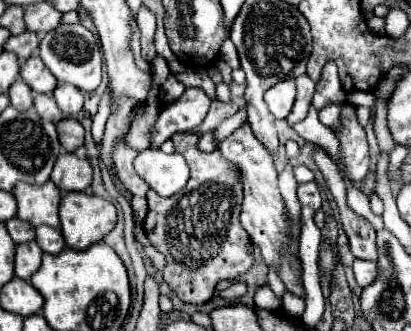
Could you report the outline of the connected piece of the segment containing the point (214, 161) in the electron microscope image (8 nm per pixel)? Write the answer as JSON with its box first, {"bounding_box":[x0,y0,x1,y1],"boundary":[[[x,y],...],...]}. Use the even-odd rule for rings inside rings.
{"bounding_box":[143,133,253,305],"boundary":[[[175,133],[171,137],[175,151],[185,157],[185,161],[191,167],[191,177],[187,187],[183,191],[177,191],[171,197],[161,197],[157,193],[147,193],[149,201],[149,213],[145,217],[143,229],[151,245],[165,257],[165,281],[169,283],[171,289],[177,291],[179,299],[185,303],[201,305],[207,303],[213,293],[215,285],[221,279],[237,279],[241,277],[251,265],[253,265],[253,243],[247,231],[241,227],[239,215],[241,215],[241,205],[243,205],[243,181],[231,181],[233,177],[233,167],[227,159],[223,159],[221,153],[203,153],[197,149],[199,135],[197,133]]]}

